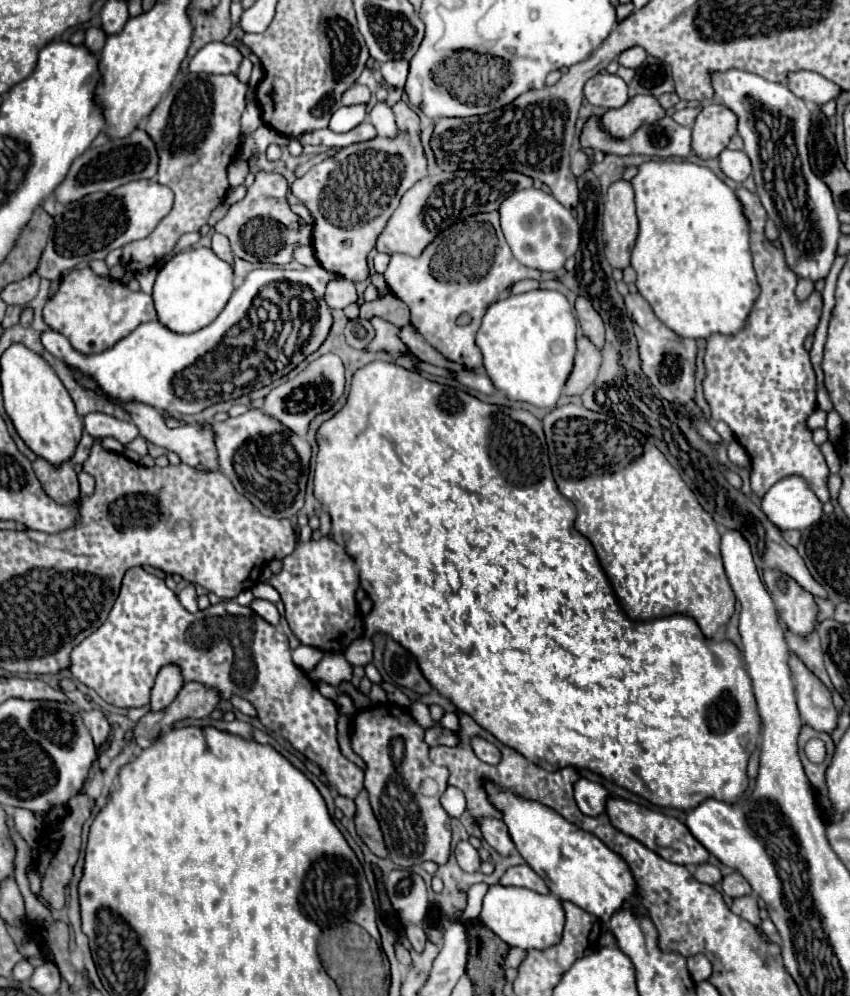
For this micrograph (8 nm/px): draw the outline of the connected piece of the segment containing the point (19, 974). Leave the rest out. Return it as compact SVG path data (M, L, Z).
M22 960L22 962L18 962L16 966L14 966L14 978L16 980L28 980L30 976L32 976L32 972L34 972L34 968L32 968L32 964L28 962L28 960Z

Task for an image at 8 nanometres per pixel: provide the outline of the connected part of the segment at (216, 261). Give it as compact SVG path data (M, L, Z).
M190 248L176 254L160 268L154 282L152 300L158 322L178 334L190 334L208 326L222 312L234 290L232 276L232 266L220 260L210 248Z

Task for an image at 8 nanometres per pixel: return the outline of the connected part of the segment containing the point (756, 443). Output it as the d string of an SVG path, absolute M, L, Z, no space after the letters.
M738 188L736 190L744 214L750 222L750 250L754 256L754 270L760 282L760 298L754 302L748 326L740 330L736 336L722 336L714 334L708 338L704 366L706 366L706 378L702 382L704 398L710 406L710 418L722 420L730 426L736 440L746 448L750 460L752 460L752 472L750 472L750 486L752 492L762 498L770 486L774 486L778 480L798 474L804 476L810 484L814 484L814 494L828 502L828 476L830 470L826 466L826 460L820 452L820 448L812 442L812 430L806 426L808 416L816 410L816 376L808 358L808 350L804 348L804 340L808 336L814 336L814 330L820 322L820 310L822 310L822 294L812 292L806 300L798 300L794 290L798 284L798 276L784 264L784 252L772 246L772 242L764 236L764 224L768 220L768 214L764 212L764 206L760 204L758 194Z

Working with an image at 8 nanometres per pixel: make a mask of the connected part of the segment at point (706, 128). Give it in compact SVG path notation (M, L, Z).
M706 104L692 126L692 150L698 158L716 158L736 134L736 116L722 104Z

